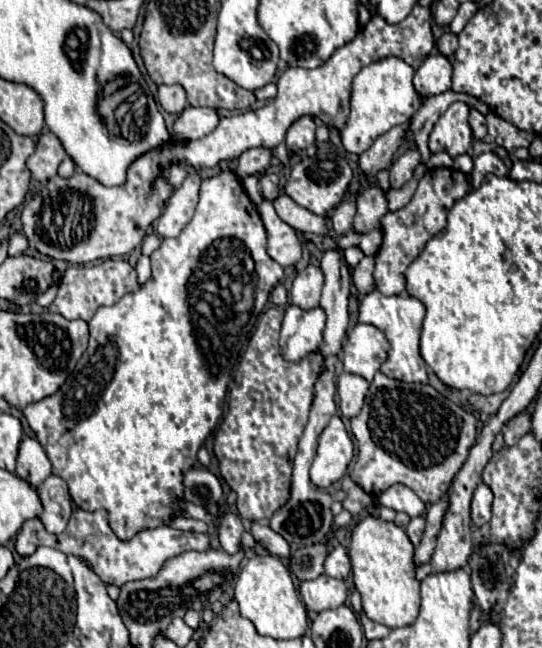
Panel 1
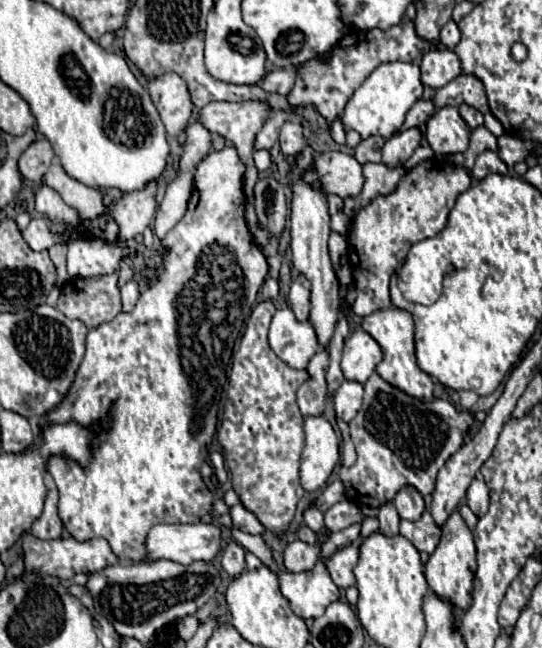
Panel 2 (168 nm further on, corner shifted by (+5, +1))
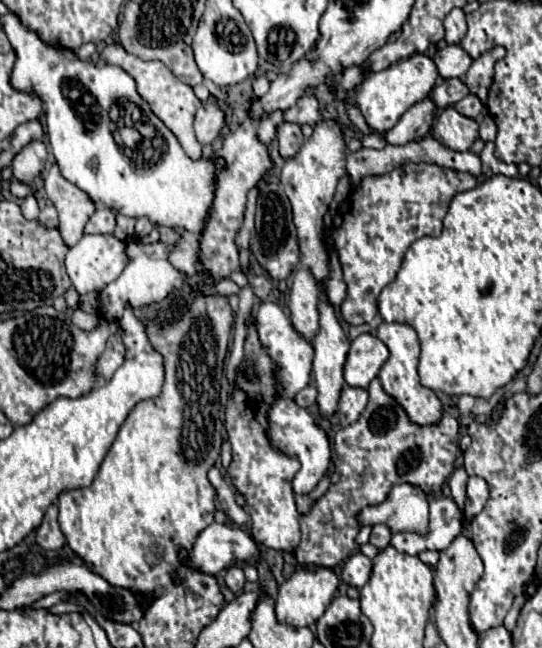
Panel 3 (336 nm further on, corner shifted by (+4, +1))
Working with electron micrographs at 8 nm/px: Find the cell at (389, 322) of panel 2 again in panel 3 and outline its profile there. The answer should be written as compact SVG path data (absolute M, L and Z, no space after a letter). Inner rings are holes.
M382 323L376 329L376 337L388 347L390 357L388 361L382 365L380 369L380 381L382 387L388 395L392 395L408 413L408 417L418 423L418 425L430 425L430 423L438 423L440 415L442 415L442 403L436 397L436 393L428 387L422 387L420 377L416 373L418 367L418 357L420 357L420 343L418 343L418 335L416 331L406 325L406 323Z

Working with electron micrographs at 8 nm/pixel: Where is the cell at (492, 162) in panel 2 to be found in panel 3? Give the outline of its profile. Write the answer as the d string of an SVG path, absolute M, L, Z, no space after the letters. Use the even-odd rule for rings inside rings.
M488 141L484 145L484 151L480 153L480 159L482 159L482 173L484 177L492 177L492 175L506 175L506 177L516 177L518 175L518 169L516 165L508 165L508 163L502 163L496 155L494 155L494 143Z

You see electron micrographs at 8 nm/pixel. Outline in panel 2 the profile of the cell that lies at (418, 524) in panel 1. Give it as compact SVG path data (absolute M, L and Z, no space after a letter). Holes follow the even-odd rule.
M425 511L419 521L401 521L399 533L409 539L417 551L427 551L429 555L435 551L441 539L441 527L433 521L429 511Z

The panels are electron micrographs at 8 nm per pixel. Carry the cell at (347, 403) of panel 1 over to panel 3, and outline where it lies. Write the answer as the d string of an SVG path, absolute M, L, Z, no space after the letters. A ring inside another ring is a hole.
M344 385L342 393L340 393L340 401L338 401L338 413L340 413L342 427L348 427L350 423L354 423L360 417L360 413L364 411L366 403L368 403L366 389Z

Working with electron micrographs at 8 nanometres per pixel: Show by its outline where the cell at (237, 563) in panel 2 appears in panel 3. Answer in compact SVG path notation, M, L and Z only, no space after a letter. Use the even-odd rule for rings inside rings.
M232 565L226 569L226 585L234 591L234 593L240 593L246 585L246 577L244 577L244 571L240 565Z

